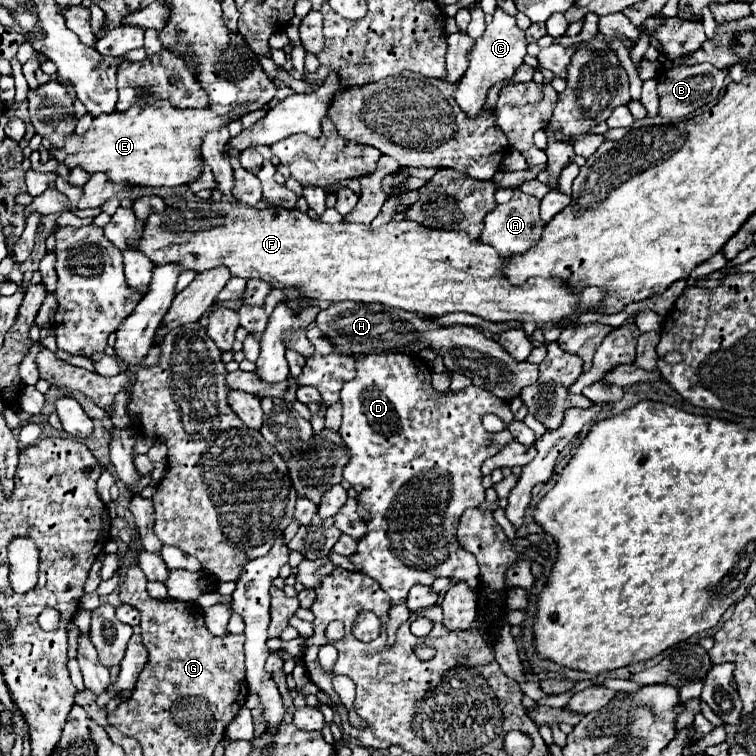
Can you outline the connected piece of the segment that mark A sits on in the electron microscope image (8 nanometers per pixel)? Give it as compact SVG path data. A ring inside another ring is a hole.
M513 190L513 198L507 204L497 204L485 218L483 218L483 232L479 236L479 240L483 244L489 244L495 248L495 252L499 252L499 256L509 258L511 254L521 254L525 250L529 250L535 240L539 240L541 232L543 232L543 220L539 218L539 200L523 194L521 190Z

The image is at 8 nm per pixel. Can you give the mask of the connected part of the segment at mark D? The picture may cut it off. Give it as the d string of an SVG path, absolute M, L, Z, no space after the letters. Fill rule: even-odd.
M369 354L369 356L361 356L357 358L357 376L347 382L341 390L341 400L343 400L343 422L341 422L341 436L343 436L343 442L347 446L347 450L351 452L351 462L343 468L343 478L349 482L349 484L359 484L363 490L359 494L359 502L357 502L357 508L359 508L359 514L363 514L365 510L371 512L371 522L367 524L367 536L363 540L357 542L357 554L351 556L351 562L361 570L365 572L367 576L371 576L375 582L379 582L381 590L385 590L389 596L391 596L391 602L393 604L403 604L407 600L407 594L411 590L411 586L415 584L423 584L423 586L431 586L435 578L439 576L447 576L447 578L455 578L455 580L463 580L471 590L477 590L479 588L479 566L477 566L477 560L475 556L471 556L471 552L463 550L463 546L459 544L455 532L457 532L457 522L461 518L461 514L467 510L467 508L477 508L481 506L481 502L485 500L485 488L481 484L483 480L483 474L481 474L481 464L495 456L509 440L513 440L511 432L509 430L501 430L501 432L487 432L481 424L481 418L483 414L491 412L491 414L497 414L505 424L509 424L513 420L513 412L509 408L507 402L503 400L497 400L495 396L491 396L491 392L481 392L479 388L465 388L461 392L447 392L447 394L439 394L435 392L435 388L431 386L431 372L427 368L427 364L423 360L419 360L417 356L411 358L407 354Z

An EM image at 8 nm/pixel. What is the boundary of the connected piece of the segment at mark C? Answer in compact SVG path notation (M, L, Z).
M501 8L495 10L493 22L487 24L485 34L475 40L475 46L467 54L469 66L463 74L463 78L457 82L457 90L453 92L455 102L467 116L479 116L479 110L483 110L483 104L487 102L487 92L503 80L511 80L515 70L523 64L523 58L527 54L527 38L525 32L517 26L517 20L509 14L505 14Z

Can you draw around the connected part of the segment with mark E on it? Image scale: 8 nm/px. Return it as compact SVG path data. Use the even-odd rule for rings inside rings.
M159 100L151 106L131 106L125 112L111 112L93 118L89 130L83 136L71 134L65 140L63 148L49 148L49 156L55 158L59 164L73 170L75 166L83 168L87 174L103 172L113 184L131 184L131 186L181 186L189 184L201 174L201 140L209 130L219 130L227 126L233 116L217 116L211 108L191 110L191 108L173 108L167 100Z

